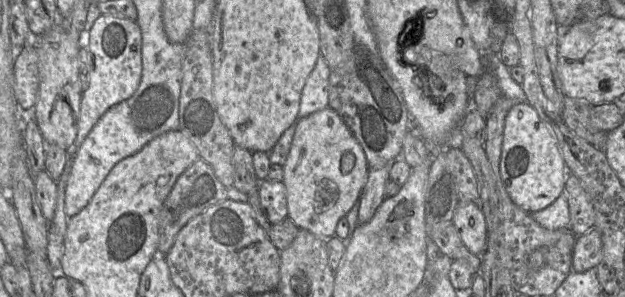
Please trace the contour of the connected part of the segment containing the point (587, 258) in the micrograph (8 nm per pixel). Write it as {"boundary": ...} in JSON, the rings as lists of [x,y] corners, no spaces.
{"boundary":[[[595,227],[577,236],[572,253],[572,270],[585,272],[596,269],[602,259],[603,244],[599,230]]]}

